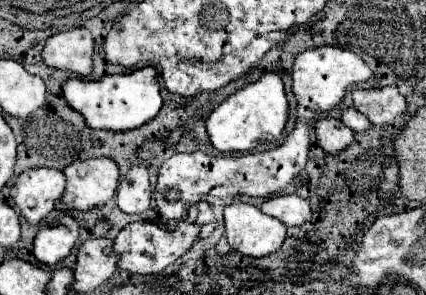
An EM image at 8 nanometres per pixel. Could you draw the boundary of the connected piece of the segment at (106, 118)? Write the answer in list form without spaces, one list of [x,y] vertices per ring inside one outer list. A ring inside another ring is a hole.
[[[152,66],[128,72],[128,74],[118,74],[118,76],[102,76],[100,80],[80,80],[80,78],[68,78],[62,84],[62,92],[66,102],[78,110],[90,128],[106,128],[114,132],[122,130],[132,130],[148,120],[152,120],[160,106],[162,106],[162,96],[160,96],[160,86],[156,78],[156,70]]]

